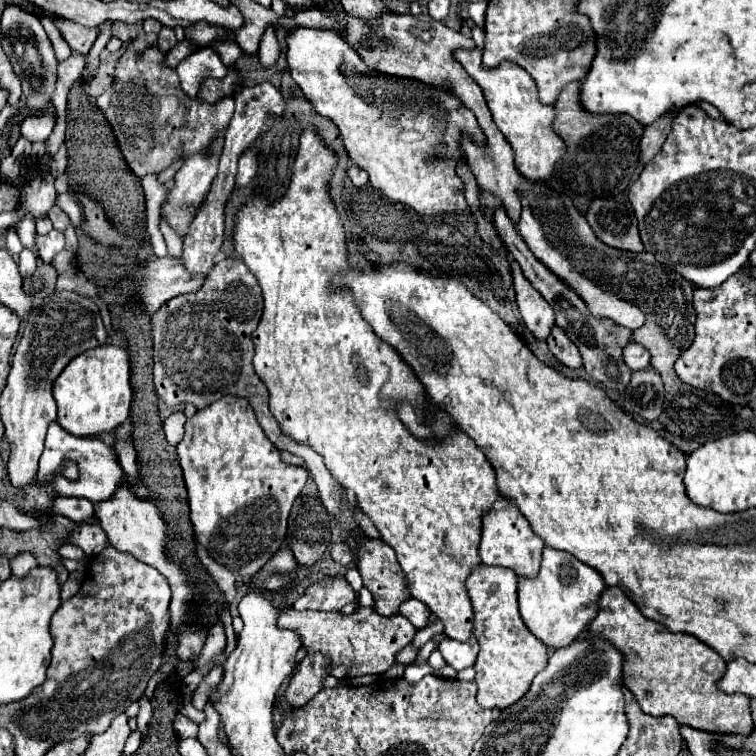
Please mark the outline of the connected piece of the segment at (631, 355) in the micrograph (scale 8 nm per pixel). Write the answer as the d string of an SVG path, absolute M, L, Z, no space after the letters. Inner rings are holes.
M630 342L626 348L624 348L624 362L632 368L632 370L644 370L644 368L650 368L650 352L636 344L636 342Z

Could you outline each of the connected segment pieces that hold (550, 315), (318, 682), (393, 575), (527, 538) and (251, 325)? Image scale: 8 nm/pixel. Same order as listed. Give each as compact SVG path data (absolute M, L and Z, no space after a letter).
M514 262L512 278L514 278L514 290L516 290L516 304L520 308L522 320L538 340L546 340L550 336L550 330L556 326L554 310L542 298L542 294L536 288L532 288L532 284L524 278L522 270L518 268L520 266Z
M324 654L304 656L298 664L296 676L292 678L284 694L288 704L294 708L306 706L306 702L310 702L322 690L322 684L328 678L328 674L330 674L330 658L326 658Z
M358 532L356 558L358 558L356 566L358 566L358 572L360 572L362 580L364 580L364 586L372 592L372 596L376 600L376 612L382 614L382 616L398 614L398 608L400 608L402 600L408 600L412 596L408 592L408 586L406 586L406 580L404 580L404 574L402 574L402 568L400 568L400 564L396 560L394 550L386 542L366 538L366 536L362 536Z
M498 498L494 504L494 510L484 516L484 528L482 528L482 542L480 542L480 558L486 566L502 566L510 568L516 576L524 578L536 578L538 566L542 560L544 550L542 538L538 538L532 530L526 518L518 510L514 510L514 504L506 498Z
M222 258L208 278L204 280L202 288L198 292L182 294L176 298L170 298L166 304L160 306L160 310L152 316L152 342L154 342L154 386L158 396L166 402L166 406L178 406L178 404L194 404L196 408L206 408L214 400L222 396L244 396L250 400L256 418L264 430L264 434L270 438L270 442L278 450L288 450L304 460L304 466L312 472L312 478L318 486L320 500L326 506L326 510L332 516L340 516L344 510L344 488L336 482L336 478L330 474L326 464L322 462L322 456L314 452L310 446L294 442L290 436L284 436L276 418L270 414L268 408L268 388L258 378L258 374L252 368L252 356L254 356L254 342L252 332L256 330L262 316L262 292L258 286L258 280L254 274L246 268L246 264L240 258Z

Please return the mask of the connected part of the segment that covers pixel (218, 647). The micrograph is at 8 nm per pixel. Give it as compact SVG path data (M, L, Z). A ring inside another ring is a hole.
M218 622L209 630L200 658L194 663L194 670L212 664L216 655L225 649L226 641L224 625Z

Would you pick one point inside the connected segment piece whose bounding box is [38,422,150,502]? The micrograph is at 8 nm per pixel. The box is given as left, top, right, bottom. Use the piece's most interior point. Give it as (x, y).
(100, 471)

